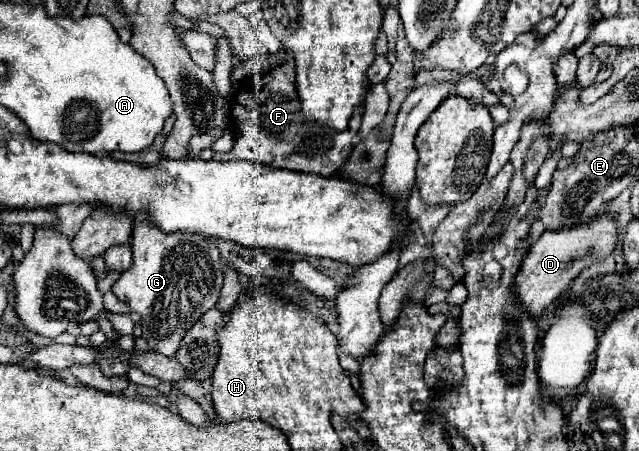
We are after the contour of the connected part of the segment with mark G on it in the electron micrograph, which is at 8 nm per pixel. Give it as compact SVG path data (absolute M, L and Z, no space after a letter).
M140 216L140 220L134 220L132 252L132 268L120 274L112 292L118 300L128 304L130 312L142 316L142 336L148 348L174 358L188 328L218 302L224 278L224 264L218 256L218 248L210 238L200 234L166 234Z

